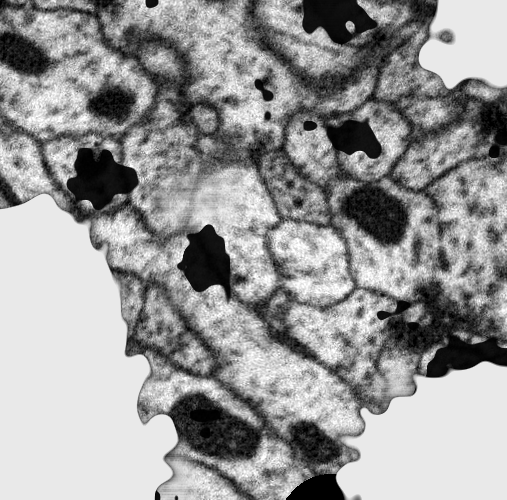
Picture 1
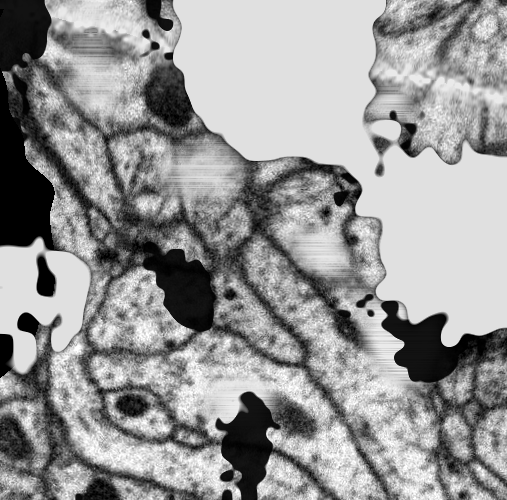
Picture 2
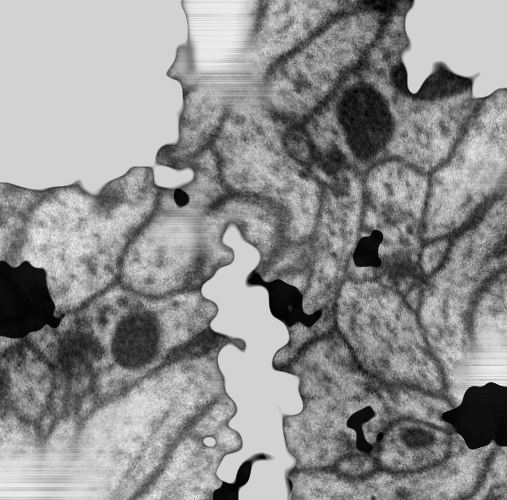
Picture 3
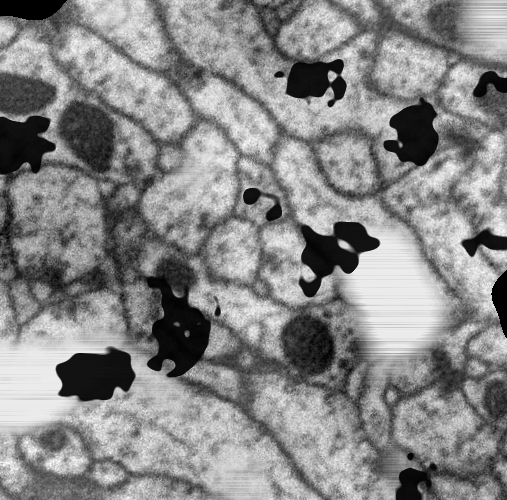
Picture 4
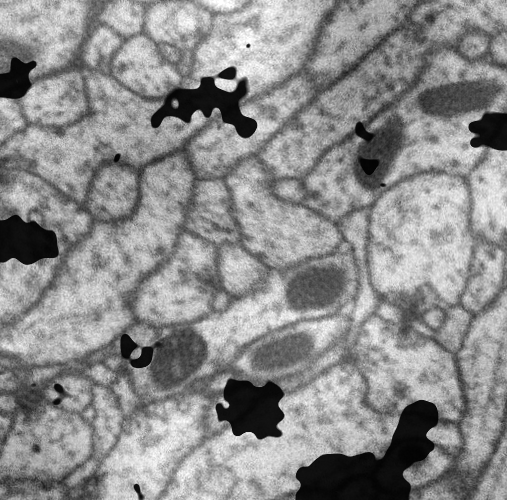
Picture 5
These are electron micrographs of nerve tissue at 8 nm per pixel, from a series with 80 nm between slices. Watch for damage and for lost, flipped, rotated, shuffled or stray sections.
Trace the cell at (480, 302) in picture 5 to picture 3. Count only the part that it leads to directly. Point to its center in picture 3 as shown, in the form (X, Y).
(432, 256)

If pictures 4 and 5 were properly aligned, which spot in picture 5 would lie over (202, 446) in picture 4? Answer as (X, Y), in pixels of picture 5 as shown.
(265, 463)

